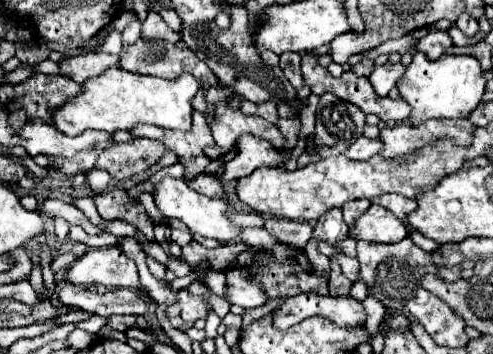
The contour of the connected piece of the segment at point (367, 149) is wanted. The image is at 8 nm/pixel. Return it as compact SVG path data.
M362 136L362 138L356 140L356 144L352 144L352 146L344 152L344 156L354 158L354 160L368 160L370 156L378 154L380 148L382 148L382 144L380 144L378 138L376 138L376 140L370 140L370 138L364 138L364 136Z

